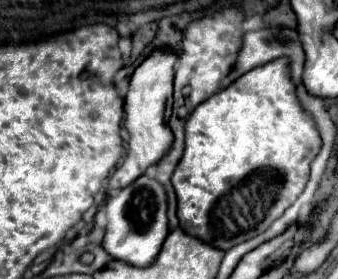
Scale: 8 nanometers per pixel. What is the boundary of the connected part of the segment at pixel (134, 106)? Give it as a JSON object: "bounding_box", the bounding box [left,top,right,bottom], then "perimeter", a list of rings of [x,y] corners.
{"bounding_box":[110,50,178,190],"perimeter":[[[154,50],[134,72],[128,94],[126,94],[126,120],[124,126],[130,130],[130,142],[128,142],[128,156],[124,164],[112,174],[110,188],[120,190],[132,184],[132,180],[140,178],[146,168],[154,162],[158,162],[166,150],[172,144],[172,130],[168,128],[168,116],[172,114],[172,76],[174,76],[174,64],[178,60],[176,50]]]}

